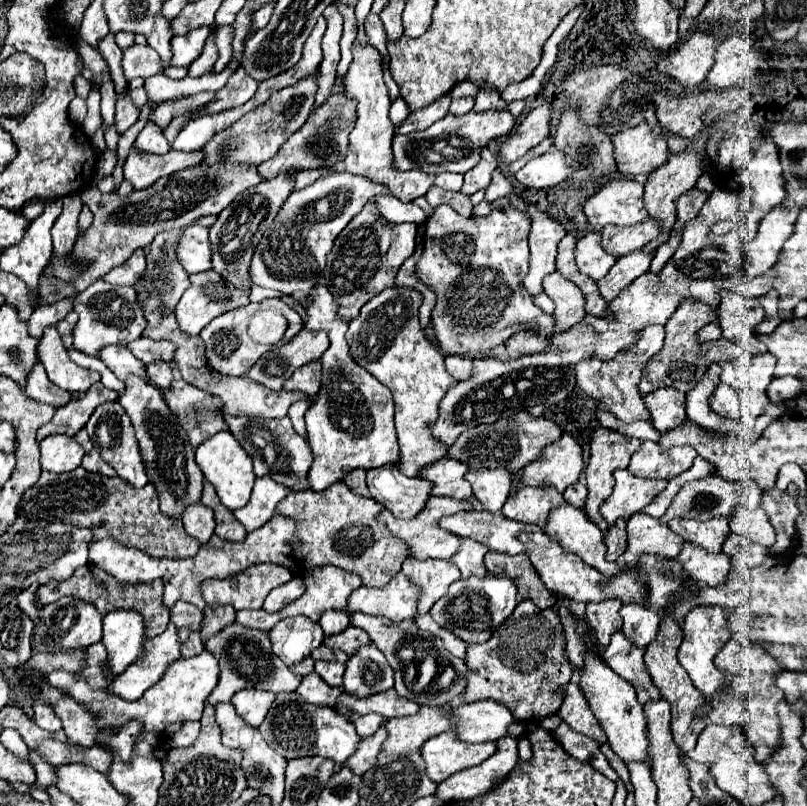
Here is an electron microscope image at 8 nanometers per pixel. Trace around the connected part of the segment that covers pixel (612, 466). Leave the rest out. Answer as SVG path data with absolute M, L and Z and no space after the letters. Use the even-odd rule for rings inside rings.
M597 426L595 432L593 432L593 438L591 438L591 458L589 458L589 464L587 464L587 470L585 470L585 476L587 476L587 490L589 490L589 498L587 498L587 504L585 504L585 512L587 512L587 516L589 516L603 532L607 530L607 522L601 518L599 506L605 502L605 498L611 494L611 490L613 490L613 486L615 486L613 472L619 470L619 468L627 468L627 466L629 466L629 458L639 450L639 446L641 446L639 440L627 438L625 434L621 434L621 432L617 432L617 430Z

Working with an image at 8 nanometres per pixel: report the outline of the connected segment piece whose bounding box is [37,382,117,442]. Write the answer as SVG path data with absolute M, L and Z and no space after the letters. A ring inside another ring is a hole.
M101 382L93 384L87 394L83 394L81 398L77 398L77 400L73 400L67 406L57 410L55 416L51 418L51 422L39 428L37 440L41 442L41 440L45 440L47 436L53 436L53 434L75 436L81 428L85 428L89 416L93 414L93 410L99 404L113 402L113 400L117 400L117 392L105 388Z

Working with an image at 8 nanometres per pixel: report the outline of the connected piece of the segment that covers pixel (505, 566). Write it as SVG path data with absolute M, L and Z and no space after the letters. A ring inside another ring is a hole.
M491 550L485 556L485 566L495 576L511 578L517 584L521 598L533 600L539 608L555 606L555 596L543 586L537 570L533 570L533 564L529 562L529 558L525 558L525 554L509 556L509 554L497 554Z

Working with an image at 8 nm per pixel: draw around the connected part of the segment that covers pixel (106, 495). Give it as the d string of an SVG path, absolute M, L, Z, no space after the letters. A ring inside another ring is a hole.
M81 468L67 474L41 472L39 482L25 490L17 506L17 518L13 526L9 526L9 532L33 532L37 528L37 518L39 526L47 526L49 522L65 522L71 526L89 528L93 530L93 542L115 538L117 542L139 548L155 558L187 558L195 556L199 550L199 540L185 532L179 518L161 514L155 486L147 484L143 488L133 488L119 476L105 478Z

